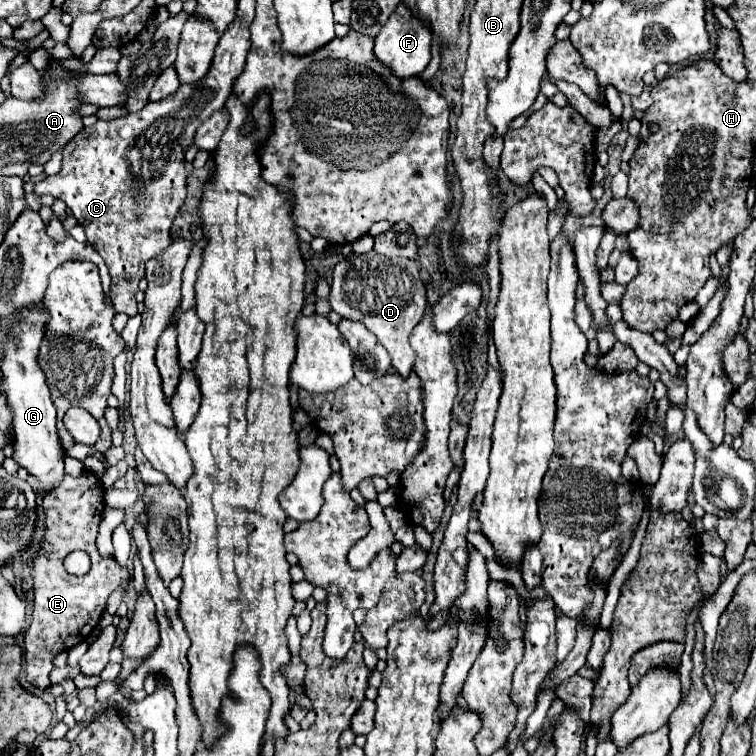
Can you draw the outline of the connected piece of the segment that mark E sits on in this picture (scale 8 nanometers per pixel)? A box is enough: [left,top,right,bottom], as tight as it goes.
[25,469,131,691]

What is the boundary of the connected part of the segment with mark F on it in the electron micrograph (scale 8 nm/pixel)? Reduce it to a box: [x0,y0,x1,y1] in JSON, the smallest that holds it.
[375,3,433,77]

